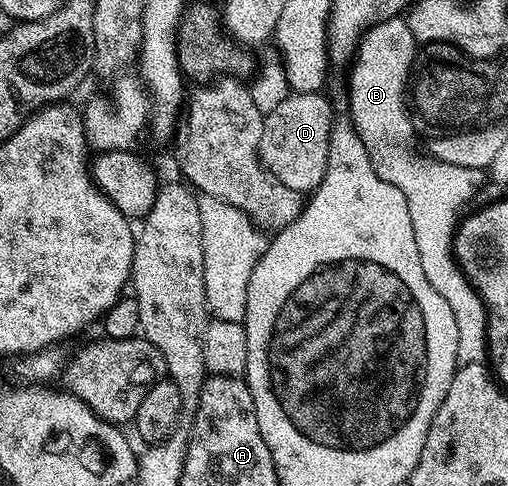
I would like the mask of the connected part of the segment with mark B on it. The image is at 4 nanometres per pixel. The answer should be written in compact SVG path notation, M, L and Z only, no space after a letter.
M402 16L389 19L385 23L377 23L371 28L371 32L359 42L353 64L350 66L352 69L349 120L354 125L357 135L361 135L361 143L365 143L369 151L369 159L373 163L375 174L385 179L385 183L393 183L393 187L397 187L397 191L401 191L401 195L405 195L409 203L409 219L413 219L413 235L417 239L417 255L421 255L421 267L425 270L425 279L429 279L429 283L439 292L441 299L449 303L449 311L453 311L453 319L457 319L457 331L461 331L461 353L473 355L483 363L489 357L486 308L455 260L454 247L455 231L461 220L461 211L466 210L469 199L473 199L480 185L484 184L485 173L482 169L457 167L453 163L438 160L431 155L426 157L425 154L411 149L415 145L415 139L417 140L417 132L409 116L409 105L405 100L405 94L409 89L409 78L412 76L411 64L415 61L415 48L417 42Z

